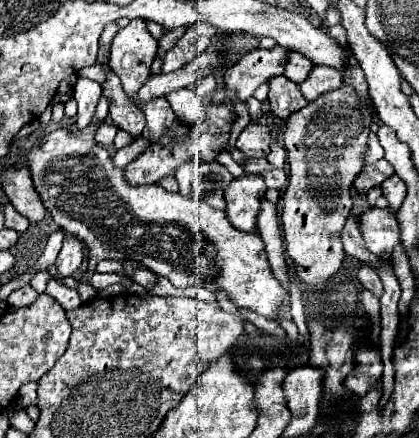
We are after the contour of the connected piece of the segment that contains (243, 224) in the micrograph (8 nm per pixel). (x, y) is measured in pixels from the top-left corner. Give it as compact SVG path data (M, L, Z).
M245 174L235 178L225 188L225 202L227 202L227 218L229 222L243 232L257 230L257 216L261 212L261 202L265 196L265 182L261 174Z

